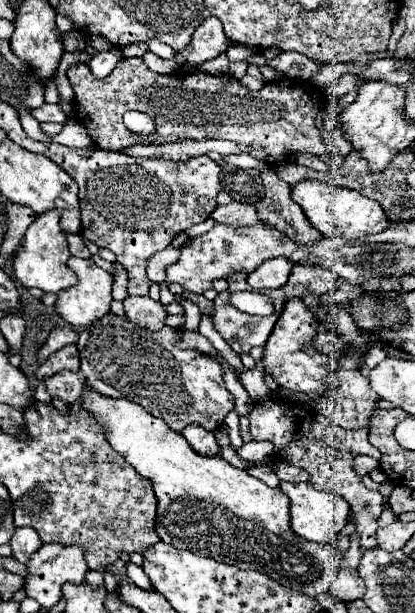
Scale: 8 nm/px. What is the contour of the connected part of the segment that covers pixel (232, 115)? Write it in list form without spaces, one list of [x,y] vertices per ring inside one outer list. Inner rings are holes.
[[[122,58],[116,64],[114,72],[110,72],[106,78],[94,78],[88,64],[78,62],[68,68],[68,80],[74,86],[76,118],[84,122],[88,136],[102,150],[122,150],[122,148],[134,146],[136,142],[150,142],[150,136],[138,136],[130,132],[122,122],[122,116],[126,110],[140,110],[150,118],[154,118],[156,130],[152,138],[156,138],[156,142],[174,142],[174,140],[186,140],[186,138],[190,140],[222,138],[222,140],[232,140],[236,144],[250,148],[248,154],[252,154],[254,158],[266,164],[278,164],[282,160],[288,160],[292,154],[300,154],[300,152],[308,152],[316,156],[326,152],[326,144],[320,136],[320,130],[316,128],[316,114],[320,114],[322,104],[316,106],[314,94],[300,80],[280,78],[274,82],[266,82],[254,94],[254,92],[248,92],[232,74],[212,76],[200,70],[184,74],[184,78],[180,74],[156,74],[148,70],[142,58]]]

